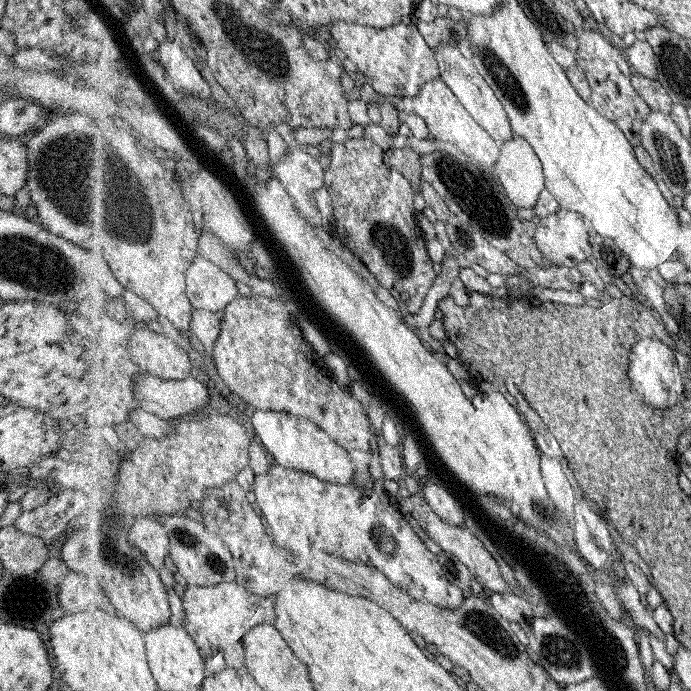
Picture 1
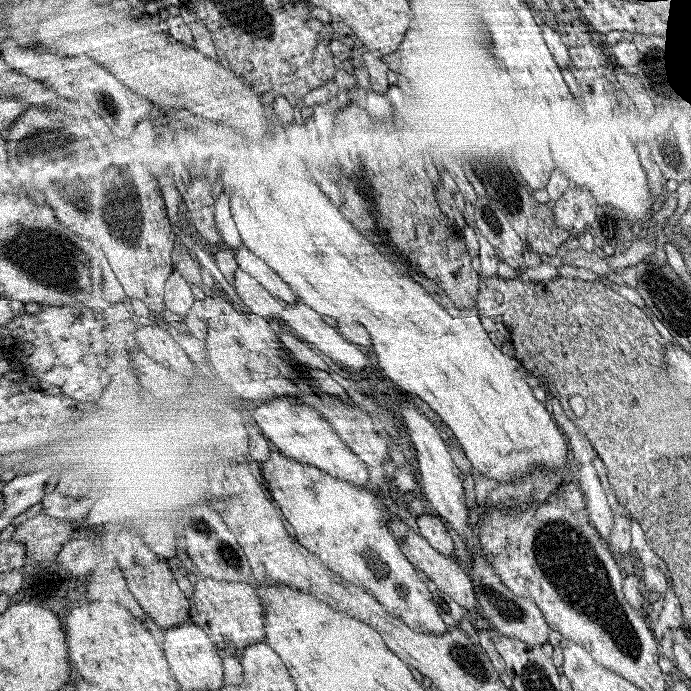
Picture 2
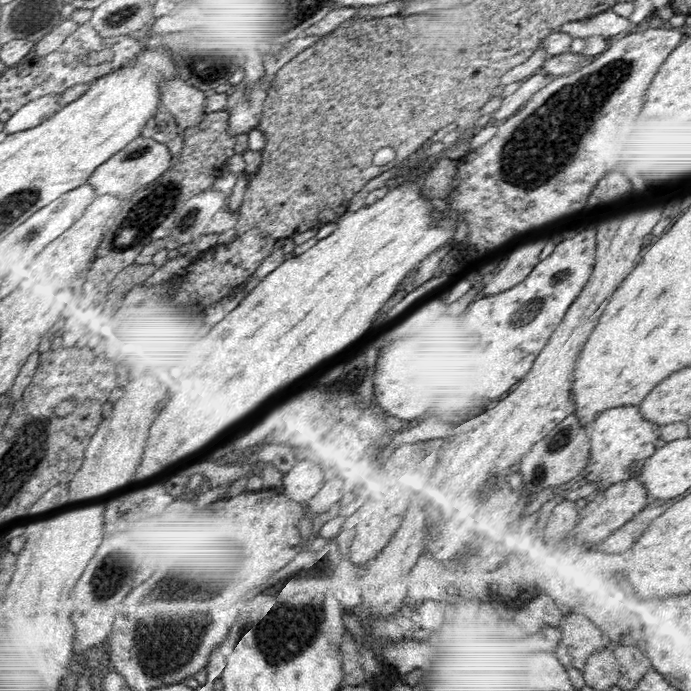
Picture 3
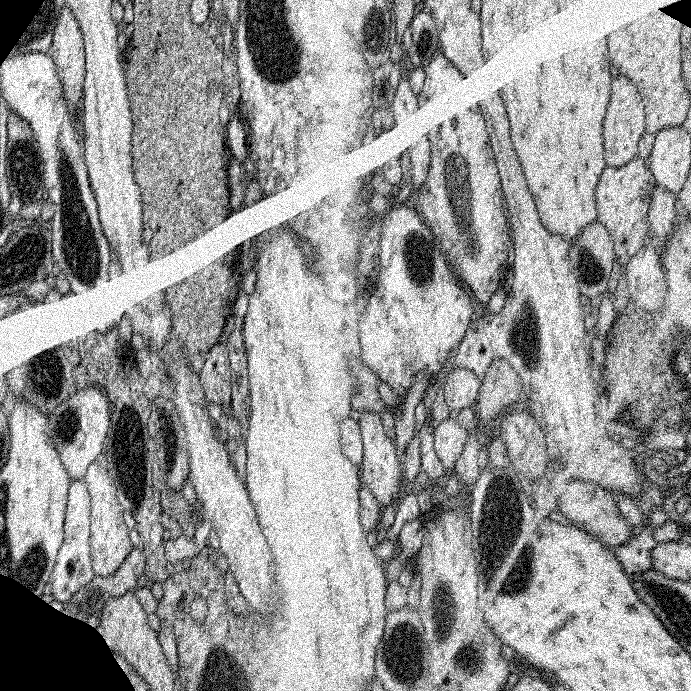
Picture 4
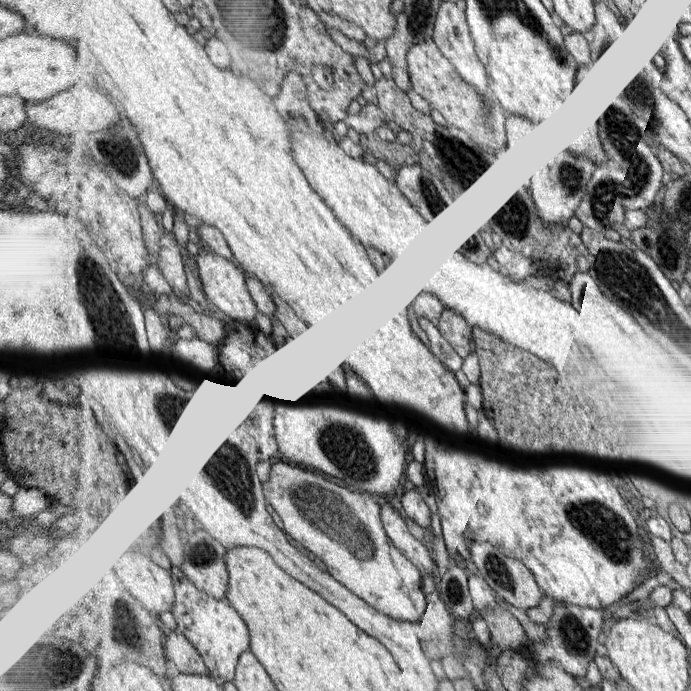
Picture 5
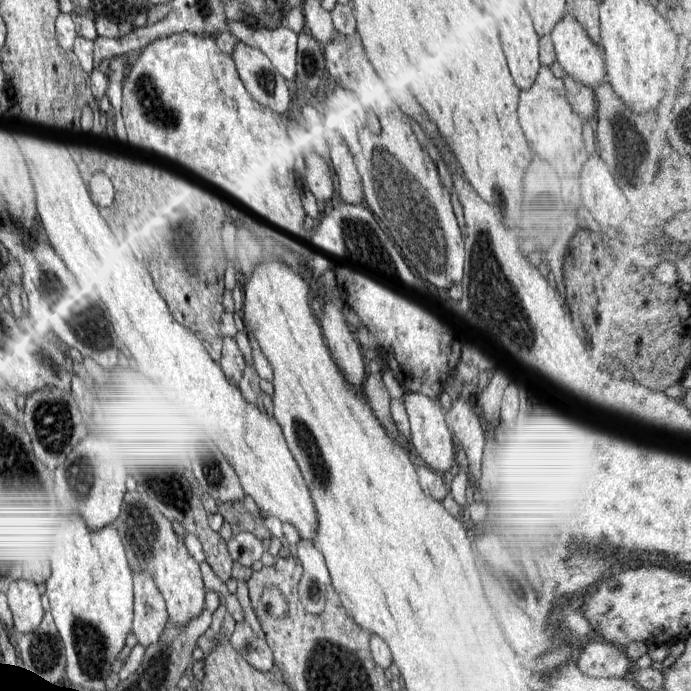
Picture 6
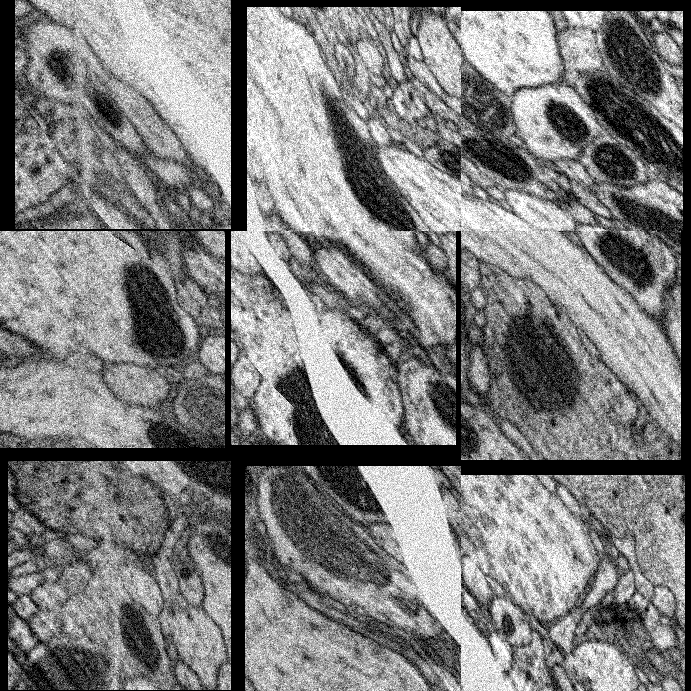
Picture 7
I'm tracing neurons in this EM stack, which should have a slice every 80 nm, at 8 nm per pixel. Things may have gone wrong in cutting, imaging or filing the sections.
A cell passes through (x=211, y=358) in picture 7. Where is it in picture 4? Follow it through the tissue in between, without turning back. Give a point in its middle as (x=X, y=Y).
(x=448, y=435)

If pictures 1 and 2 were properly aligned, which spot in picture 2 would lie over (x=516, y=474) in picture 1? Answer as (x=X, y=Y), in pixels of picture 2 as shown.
(x=552, y=473)

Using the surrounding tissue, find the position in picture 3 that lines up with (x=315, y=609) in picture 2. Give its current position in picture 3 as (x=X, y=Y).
(x=601, y=350)

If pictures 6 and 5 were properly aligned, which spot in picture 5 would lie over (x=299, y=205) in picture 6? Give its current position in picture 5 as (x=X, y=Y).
(x=433, y=472)

